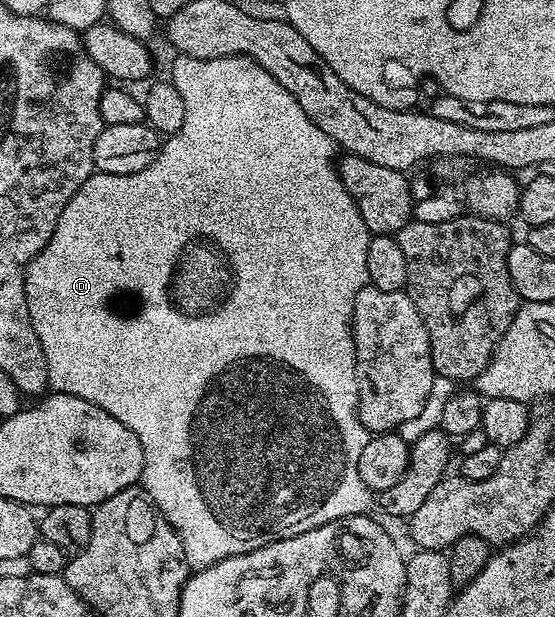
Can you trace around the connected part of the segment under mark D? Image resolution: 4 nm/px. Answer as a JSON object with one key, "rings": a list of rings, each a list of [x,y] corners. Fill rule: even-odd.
{"rings":[[[178,55],[178,56],[175,56],[175,58],[176,58],[176,59],[175,59],[175,61],[174,61],[174,66],[172,66],[172,67],[171,67],[171,69],[170,69],[170,73],[171,73],[171,74],[170,74],[170,73],[169,73],[169,76],[170,76],[170,77],[171,77],[171,78],[172,78],[172,80],[173,80],[173,83],[174,83],[174,86],[175,86],[175,87],[176,87],[176,91],[180,91],[180,95],[181,95],[181,96],[182,96],[182,98],[184,98],[184,127],[180,127],[180,131],[176,131],[176,132],[175,132],[175,133],[171,133],[171,134],[169,134],[169,136],[167,136],[167,137],[166,137],[166,138],[165,138],[165,140],[163,140],[163,141],[162,141],[162,142],[161,142],[161,149],[160,149],[160,150],[159,150],[159,151],[158,151],[158,155],[157,155],[157,157],[156,157],[156,158],[155,158],[155,160],[154,160],[154,161],[153,161],[153,162],[152,162],[152,164],[151,164],[151,165],[150,165],[150,166],[148,166],[148,167],[144,167],[144,169],[143,169],[143,170],[142,170],[142,171],[136,171],[136,173],[135,173],[135,174],[106,174],[106,173],[102,173],[102,172],[97,172],[97,171],[95,171],[95,172],[93,172],[93,173],[91,173],[91,175],[90,175],[90,178],[89,178],[89,179],[88,179],[88,180],[86,180],[86,181],[85,181],[85,182],[84,182],[84,184],[82,184],[82,186],[81,186],[81,187],[80,187],[80,191],[79,191],[79,192],[78,192],[78,193],[77,193],[77,194],[76,194],[76,196],[75,196],[75,197],[74,197],[74,198],[72,198],[72,200],[70,200],[70,202],[69,202],[69,203],[68,203],[68,207],[64,207],[64,211],[63,211],[63,212],[62,212],[62,214],[61,214],[61,215],[60,215],[60,219],[59,219],[59,220],[58,220],[58,222],[57,222],[57,223],[56,223],[56,231],[52,231],[52,239],[48,239],[48,243],[47,243],[47,244],[46,244],[46,246],[44,246],[44,248],[43,248],[43,249],[42,249],[42,250],[40,250],[40,251],[39,251],[39,253],[37,253],[37,254],[36,254],[36,256],[35,256],[35,257],[33,257],[33,259],[31,259],[31,261],[30,261],[30,264],[29,264],[29,265],[27,265],[27,266],[25,266],[25,270],[26,270],[26,298],[27,298],[27,299],[28,299],[28,315],[29,315],[29,316],[30,316],[30,318],[31,318],[31,319],[32,319],[32,327],[33,327],[33,328],[34,328],[34,330],[35,330],[35,331],[36,331],[36,335],[37,335],[37,336],[38,336],[38,338],[39,338],[39,339],[40,339],[40,347],[44,347],[44,359],[48,359],[48,379],[49,379],[49,380],[50,380],[50,384],[49,384],[49,388],[50,388],[50,389],[51,389],[51,390],[53,390],[53,392],[55,392],[55,393],[71,393],[71,394],[72,394],[72,395],[76,395],[76,396],[77,396],[77,397],[79,397],[79,398],[80,398],[80,399],[88,399],[88,403],[96,403],[96,407],[100,407],[100,408],[101,408],[101,409],[103,409],[103,410],[104,410],[104,411],[108,411],[108,415],[112,415],[112,419],[120,419],[120,423],[124,423],[124,427],[128,427],[128,428],[129,428],[129,429],[130,429],[130,430],[131,430],[131,431],[132,431],[132,435],[136,435],[136,439],[140,439],[140,447],[141,447],[141,448],[142,448],[142,450],[143,450],[143,451],[144,451],[144,471],[143,471],[143,472],[142,472],[142,480],[141,480],[141,482],[140,482],[140,485],[141,485],[141,488],[143,488],[143,489],[145,489],[145,490],[146,490],[146,493],[147,493],[147,494],[148,494],[148,495],[149,495],[149,496],[150,496],[150,498],[151,498],[151,499],[152,499],[152,503],[153,503],[153,504],[154,504],[154,506],[156,506],[156,507],[157,507],[157,509],[158,509],[158,510],[159,510],[159,511],[161,511],[161,513],[162,513],[162,514],[163,514],[163,515],[164,515],[164,519],[168,519],[168,523],[169,523],[169,524],[170,524],[170,526],[172,526],[172,528],[173,528],[173,529],[175,529],[175,530],[176,530],[176,531],[177,531],[177,533],[178,533],[178,534],[179,534],[179,535],[180,535],[180,543],[181,543],[181,544],[182,544],[182,546],[183,546],[183,547],[184,547],[184,555],[185,555],[185,556],[186,556],[186,561],[187,561],[187,562],[188,562],[188,564],[189,564],[189,565],[190,565],[190,568],[191,568],[191,570],[194,570],[194,571],[197,571],[197,570],[200,570],[200,569],[207,569],[207,568],[208,568],[208,566],[210,566],[210,565],[215,565],[215,564],[216,564],[216,563],[220,563],[220,562],[221,562],[221,561],[223,561],[223,560],[224,560],[224,559],[228,559],[228,558],[229,558],[229,557],[231,557],[231,556],[232,556],[232,555],[244,555],[244,554],[245,554],[245,553],[247,553],[247,552],[248,552],[248,551],[256,551],[256,550],[257,550],[257,549],[259,549],[259,548],[260,548],[260,547],[264,547],[264,546],[265,546],[265,545],[267,545],[267,544],[268,544],[268,543],[272,543],[272,542],[273,542],[273,541],[279,541],[279,540],[280,540],[280,539],[292,539],[292,535],[304,535],[304,531],[312,531],[312,527],[324,527],[324,523],[332,523],[332,522],[333,522],[333,521],[335,521],[335,520],[336,520],[336,519],[340,519],[340,518],[341,518],[341,517],[360,517],[360,516],[363,516],[363,515],[366,515],[366,514],[369,514],[369,513],[370,513],[370,512],[371,512],[371,510],[370,510],[370,501],[371,501],[371,505],[372,505],[372,490],[371,490],[371,488],[370,488],[370,486],[369,486],[369,485],[367,485],[367,483],[366,483],[366,478],[364,478],[364,477],[362,477],[362,476],[361,476],[361,475],[360,475],[360,471],[359,471],[359,470],[358,470],[358,464],[359,464],[359,463],[360,463],[360,451],[364,451],[364,443],[365,443],[365,442],[366,442],[366,441],[367,441],[367,440],[368,440],[368,434],[367,434],[367,431],[366,431],[366,428],[364,428],[364,427],[363,427],[363,425],[362,425],[362,424],[361,424],[361,423],[360,423],[360,419],[359,419],[359,418],[358,418],[358,372],[357,372],[357,371],[356,371],[356,359],[355,359],[355,358],[354,358],[354,326],[353,326],[353,323],[354,323],[354,297],[355,297],[355,296],[356,296],[356,294],[357,294],[357,293],[359,293],[359,291],[361,291],[361,290],[362,290],[362,289],[364,289],[364,288],[367,288],[367,285],[368,285],[368,243],[369,243],[369,242],[370,242],[370,239],[371,239],[371,236],[372,236],[372,234],[371,234],[371,231],[370,231],[370,228],[369,228],[369,227],[367,227],[367,226],[366,226],[366,224],[365,224],[365,223],[364,223],[364,219],[360,219],[360,211],[359,211],[359,210],[358,210],[358,208],[357,208],[357,207],[356,207],[356,203],[355,203],[355,202],[354,202],[354,200],[353,200],[353,199],[352,199],[352,195],[348,195],[348,191],[347,191],[347,190],[346,190],[346,188],[345,188],[345,187],[344,187],[344,183],[343,183],[343,182],[342,182],[342,180],[341,180],[341,179],[340,179],[340,175],[339,175],[339,174],[338,174],[338,167],[337,167],[337,164],[336,164],[336,156],[335,156],[335,157],[334,157],[334,153],[335,153],[335,154],[336,154],[336,146],[335,146],[335,143],[334,143],[334,141],[333,141],[333,139],[331,139],[331,138],[330,138],[330,137],[329,137],[329,136],[328,136],[328,135],[324,135],[324,131],[320,131],[320,127],[316,127],[316,123],[312,123],[312,119],[308,119],[308,115],[304,115],[304,107],[300,107],[300,103],[296,103],[296,99],[292,99],[292,95],[288,95],[288,91],[284,91],[284,87],[280,87],[280,83],[276,83],[276,79],[272,79],[272,75],[268,75],[268,71],[264,71],[264,67],[260,67],[260,63],[256,63],[256,62],[255,62],[255,61],[254,61],[254,58],[253,58],[253,57],[247,57],[247,56],[245,56],[245,57],[221,57],[221,58],[220,58],[220,59],[192,59],[192,58],[191,58],[191,57],[184,57],[184,56],[181,56],[181,55]],[[203,239],[209,239],[209,240],[210,240],[210,241],[211,241],[211,242],[213,242],[213,244],[214,244],[214,245],[215,245],[215,246],[217,246],[217,248],[218,248],[218,249],[219,249],[219,250],[220,250],[220,252],[221,252],[221,254],[222,254],[222,256],[223,256],[223,258],[225,258],[225,260],[226,260],[226,261],[227,261],[227,262],[228,262],[228,269],[229,269],[229,272],[230,272],[230,273],[231,273],[231,274],[232,274],[232,284],[231,284],[231,285],[230,285],[230,286],[229,286],[229,289],[228,289],[228,292],[227,292],[227,294],[226,294],[226,296],[225,296],[225,298],[224,298],[224,300],[223,300],[223,301],[222,301],[222,302],[221,302],[221,304],[219,304],[219,305],[218,305],[218,306],[217,306],[217,308],[215,308],[215,309],[214,309],[214,310],[213,310],[213,311],[207,311],[207,312],[204,312],[204,313],[195,313],[195,314],[193,314],[193,315],[191,315],[191,314],[189,314],[189,313],[187,313],[187,312],[185,312],[185,311],[183,311],[183,310],[181,310],[181,309],[179,309],[179,308],[178,308],[178,306],[177,306],[177,304],[175,304],[175,302],[174,302],[174,301],[173,301],[173,300],[172,300],[172,282],[173,282],[173,279],[174,279],[174,275],[175,275],[175,272],[176,272],[176,270],[177,270],[177,267],[178,267],[178,262],[179,262],[179,261],[181,261],[181,260],[182,260],[182,258],[183,258],[183,256],[184,256],[184,254],[185,254],[185,252],[186,252],[186,250],[187,250],[187,248],[188,248],[188,243],[198,243],[198,242],[201,242],[201,241],[202,241],[202,240],[203,240]]]}

